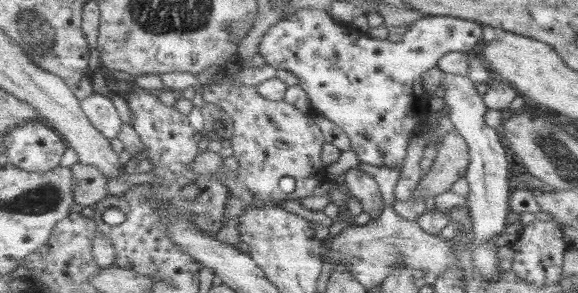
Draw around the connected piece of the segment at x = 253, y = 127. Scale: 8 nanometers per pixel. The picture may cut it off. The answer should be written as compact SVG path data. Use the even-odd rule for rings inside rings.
M228 76L202 87L203 102L220 106L226 114L230 114L235 123L235 131L231 138L231 147L235 158L239 162L238 179L250 190L256 199L267 201L300 200L308 198L316 188L328 181L327 167L323 161L324 134L320 126L314 122L313 114L301 112L295 105L283 101L272 101L266 99L257 86L241 87L232 81ZM291 176L296 180L294 193L284 193L280 190L280 178Z

